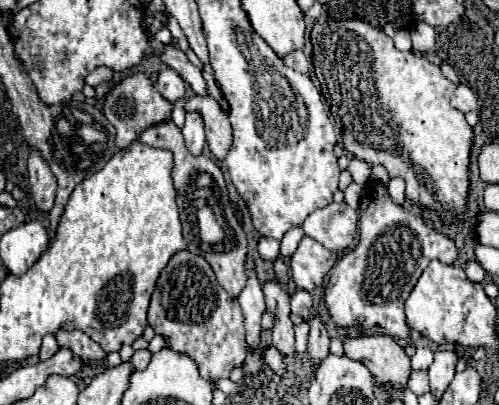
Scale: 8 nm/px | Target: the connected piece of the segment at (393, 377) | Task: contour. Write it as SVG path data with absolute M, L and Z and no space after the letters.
M390 335L346 337L344 349L350 359L360 361L370 369L380 389L406 389L406 381L412 371L410 357Z

